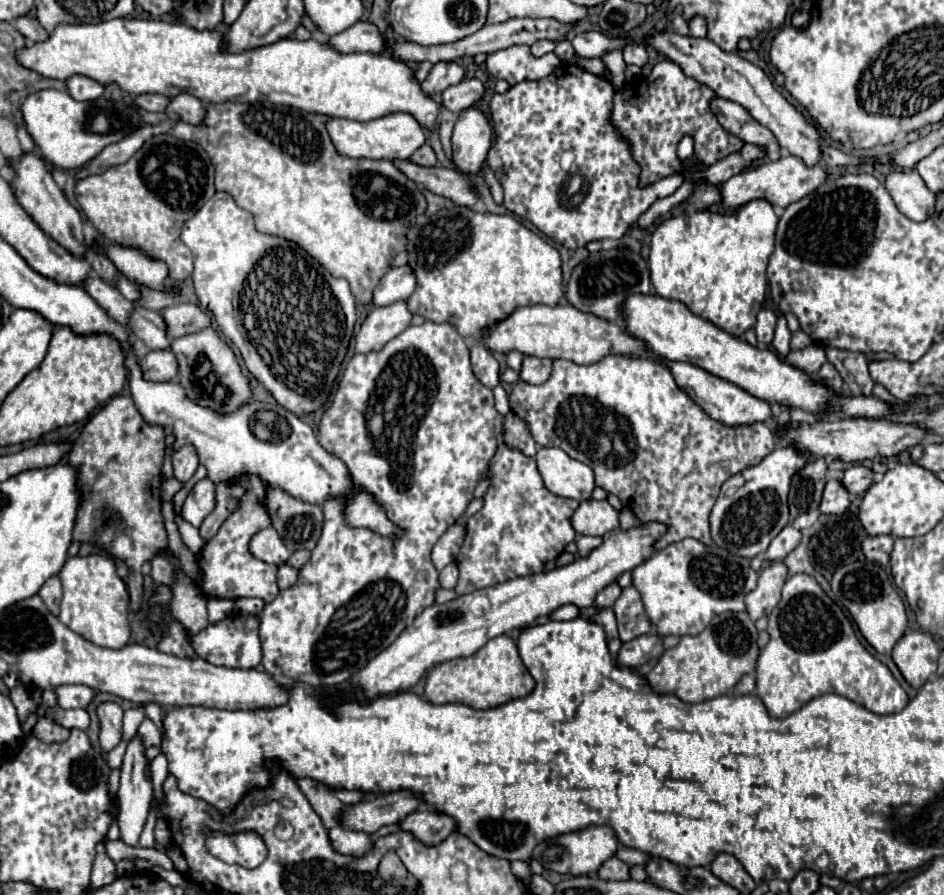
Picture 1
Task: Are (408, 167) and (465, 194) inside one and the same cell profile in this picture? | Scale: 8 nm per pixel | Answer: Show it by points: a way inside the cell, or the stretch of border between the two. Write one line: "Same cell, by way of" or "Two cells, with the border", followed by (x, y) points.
Same cell, by way of (463, 195)

